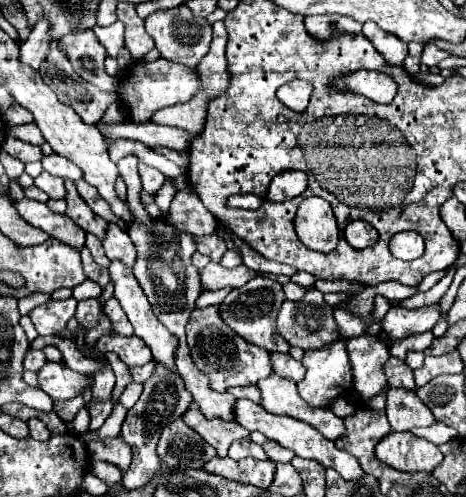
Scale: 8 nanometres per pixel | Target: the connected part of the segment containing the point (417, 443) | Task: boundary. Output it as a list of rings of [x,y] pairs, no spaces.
[[[391,432],[383,442],[379,442],[375,454],[383,464],[411,474],[429,474],[443,460],[441,450],[433,442],[413,436],[411,432]]]

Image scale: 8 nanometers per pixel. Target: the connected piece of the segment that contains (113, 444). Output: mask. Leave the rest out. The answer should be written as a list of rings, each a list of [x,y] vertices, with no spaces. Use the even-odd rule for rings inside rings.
[[[121,438],[115,440],[103,440],[103,442],[91,442],[87,446],[93,460],[105,460],[109,464],[115,464],[121,472],[129,470],[131,464],[131,448],[129,444],[123,444]]]

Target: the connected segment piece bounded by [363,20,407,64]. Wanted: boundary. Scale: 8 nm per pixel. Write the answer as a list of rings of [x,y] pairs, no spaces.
[[[371,20],[365,22],[363,34],[371,40],[375,50],[379,54],[383,54],[387,64],[403,64],[403,60],[407,58],[407,44],[403,40],[399,40],[395,34],[379,30],[375,22],[371,22]]]

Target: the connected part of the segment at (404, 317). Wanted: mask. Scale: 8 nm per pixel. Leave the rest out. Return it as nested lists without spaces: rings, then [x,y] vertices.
[[[439,304],[407,310],[401,306],[391,306],[387,316],[383,318],[381,326],[391,336],[391,340],[407,338],[417,332],[429,332],[437,324],[437,320],[443,316],[443,310]]]

